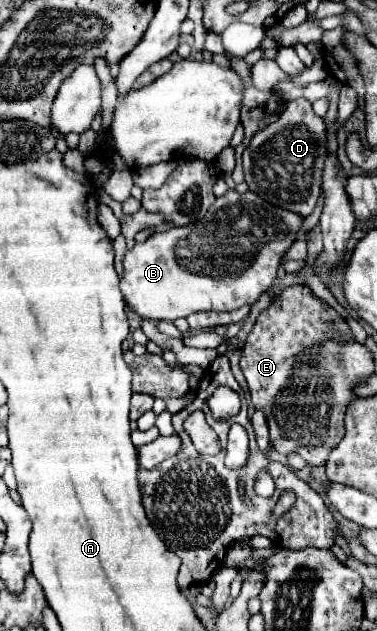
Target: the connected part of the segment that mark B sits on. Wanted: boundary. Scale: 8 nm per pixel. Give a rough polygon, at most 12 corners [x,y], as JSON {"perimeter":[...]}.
{"perimeter":[[229,189],[125,251],[141,319],[253,305],[303,217]]}

